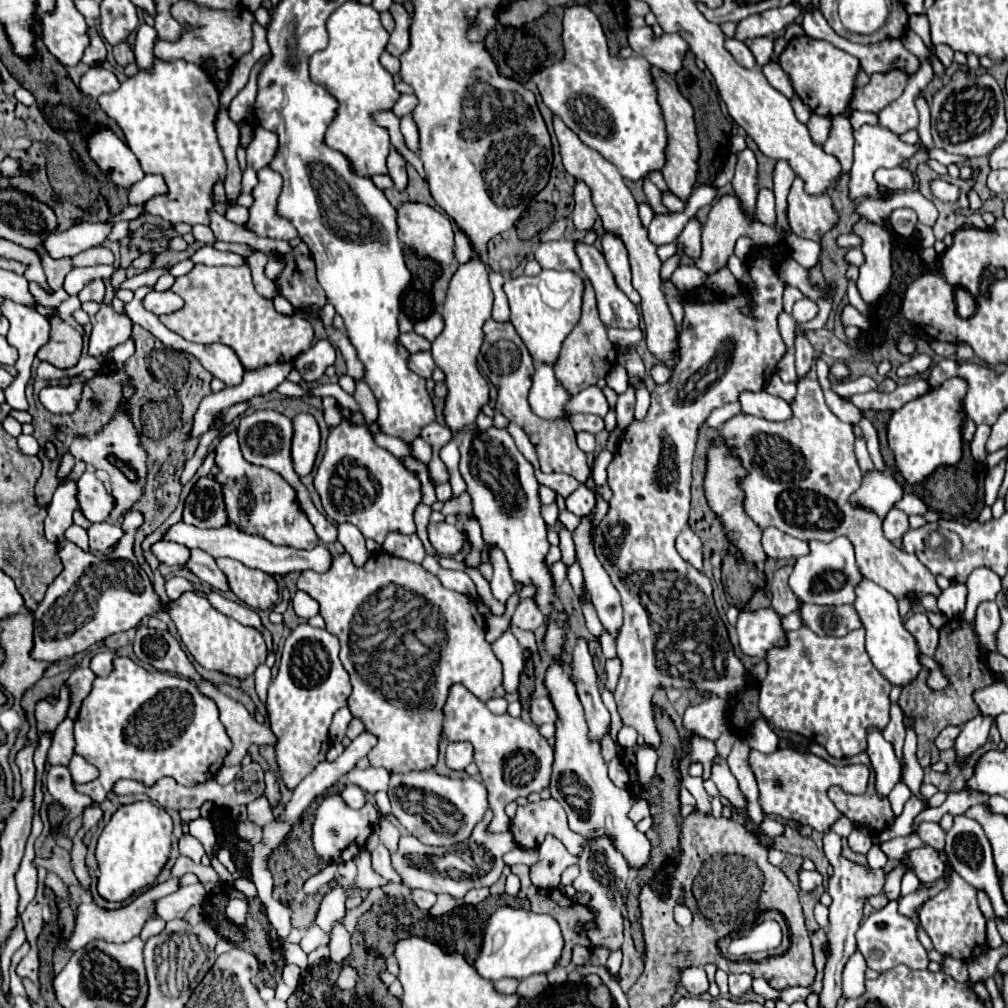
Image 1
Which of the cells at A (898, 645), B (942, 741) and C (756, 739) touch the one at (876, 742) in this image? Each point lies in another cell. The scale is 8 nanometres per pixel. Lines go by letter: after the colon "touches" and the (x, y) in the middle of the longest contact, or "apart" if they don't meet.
A: apart
B: apart
C: apart

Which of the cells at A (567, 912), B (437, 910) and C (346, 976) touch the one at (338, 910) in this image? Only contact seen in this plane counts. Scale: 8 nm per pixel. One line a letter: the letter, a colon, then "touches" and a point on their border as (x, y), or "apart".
A: apart
B: apart
C: apart

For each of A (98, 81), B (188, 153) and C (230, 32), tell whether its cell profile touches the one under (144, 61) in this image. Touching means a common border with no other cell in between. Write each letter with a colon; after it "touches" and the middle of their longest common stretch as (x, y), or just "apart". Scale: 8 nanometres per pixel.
A: apart
B: touches (147, 69)
C: touches (153, 46)

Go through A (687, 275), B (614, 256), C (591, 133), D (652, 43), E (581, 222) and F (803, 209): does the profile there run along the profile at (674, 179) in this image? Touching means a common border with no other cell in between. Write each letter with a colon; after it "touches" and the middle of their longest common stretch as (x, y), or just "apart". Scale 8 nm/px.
A: apart
B: apart
C: touches (662, 116)
D: touches (662, 70)
E: apart
F: apart

